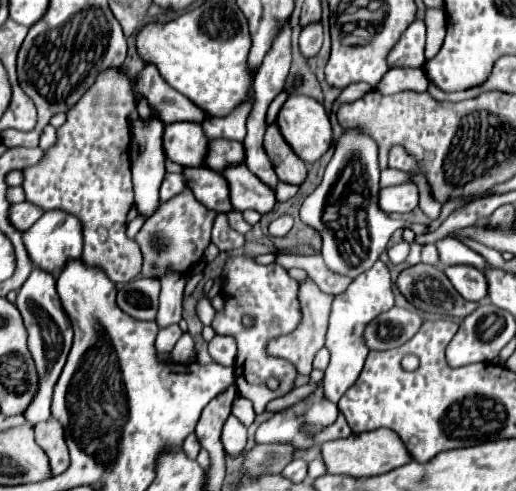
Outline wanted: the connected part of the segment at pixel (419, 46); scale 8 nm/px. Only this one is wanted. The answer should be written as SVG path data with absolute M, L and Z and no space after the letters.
M415 20L401 36L401 40L395 44L395 48L389 54L389 66L409 66L409 68L421 68L425 64L425 24L423 20Z

